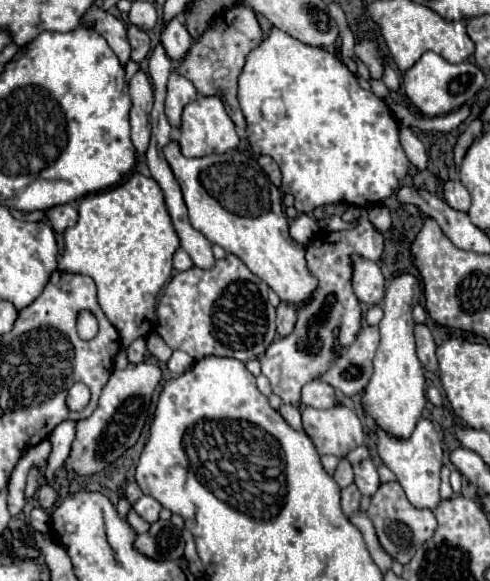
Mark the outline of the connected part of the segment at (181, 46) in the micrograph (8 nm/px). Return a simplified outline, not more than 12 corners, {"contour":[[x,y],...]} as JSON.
{"contour":[[181,17],[167,23],[161,39],[173,61],[193,45]]}

